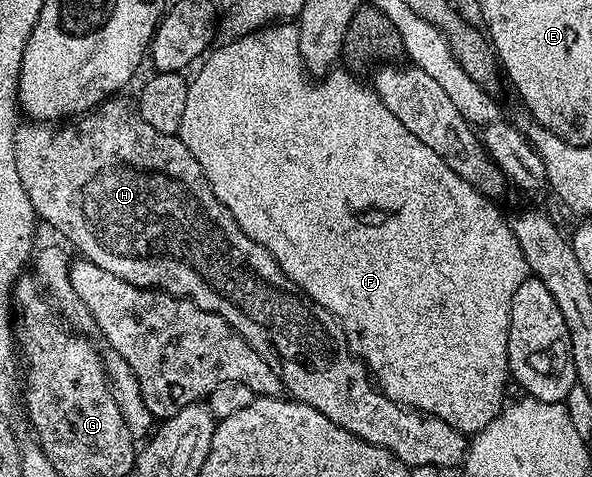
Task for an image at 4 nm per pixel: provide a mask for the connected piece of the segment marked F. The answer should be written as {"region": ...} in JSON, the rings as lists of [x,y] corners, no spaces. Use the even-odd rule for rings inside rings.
{"region":[[[273,22],[229,44],[216,46],[202,63],[203,68],[196,73],[195,80],[192,78],[187,84],[185,113],[181,113],[177,134],[193,157],[197,157],[217,201],[221,201],[221,205],[233,213],[237,225],[241,225],[250,239],[257,241],[275,258],[279,270],[285,272],[310,299],[317,301],[317,305],[339,320],[348,352],[367,368],[378,390],[395,403],[423,411],[453,425],[453,429],[468,437],[483,431],[485,425],[498,417],[505,406],[503,394],[509,384],[507,338],[513,293],[517,293],[519,286],[529,277],[527,262],[521,253],[521,245],[517,245],[510,222],[506,218],[503,220],[502,213],[494,207],[496,204],[490,198],[449,169],[437,153],[405,129],[401,121],[385,107],[378,93],[366,82],[357,81],[350,70],[332,69],[318,81],[312,81],[307,68],[303,66],[299,28],[294,22]],[[341,81],[357,81],[354,85],[347,85],[347,89],[353,89],[359,97],[363,97],[359,109],[349,109],[349,119],[345,119],[343,125],[337,113],[337,83]]]}

